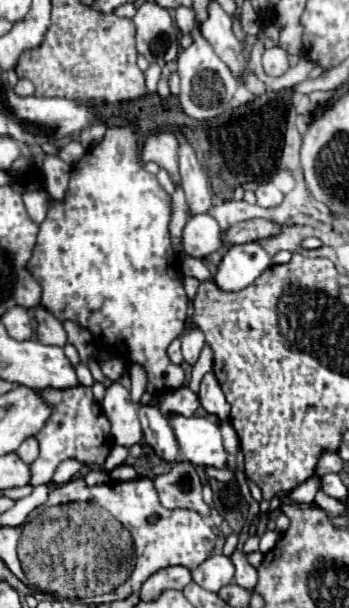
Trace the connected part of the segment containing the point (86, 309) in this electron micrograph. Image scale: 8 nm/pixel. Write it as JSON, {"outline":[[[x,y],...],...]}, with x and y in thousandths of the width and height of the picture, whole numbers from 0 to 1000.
{"outline":[[[370,201],[341,211],[312,211],[295,230],[209,273],[186,332],[140,342],[77,441],[117,467],[123,507],[152,513],[175,530],[209,526],[238,539],[255,539],[272,563],[289,569],[324,569],[347,559],[364,563],[370,592],[421,609],[421,645],[456,648],[461,641],[524,635],[524,605],[484,592],[479,569],[524,546],[536,484],[519,470],[513,424],[490,408],[479,378],[490,359],[484,319],[456,306],[450,293],[404,273],[393,243],[398,217],[393,207]]]}

